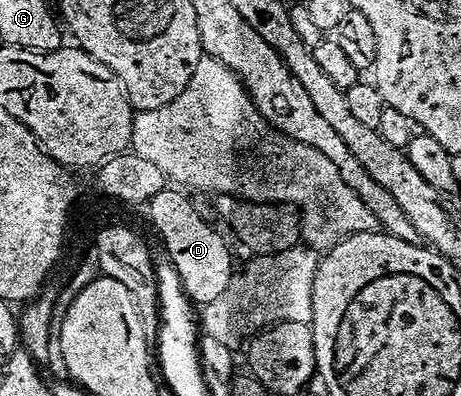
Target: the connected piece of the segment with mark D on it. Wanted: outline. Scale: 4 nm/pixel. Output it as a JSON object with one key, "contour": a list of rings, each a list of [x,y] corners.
{"contour":[[[163,189],[161,191],[157,191],[157,193],[153,197],[151,197],[150,200],[148,200],[148,208],[150,207],[150,223],[152,226],[155,227],[156,230],[158,230],[158,235],[160,238],[162,238],[163,245],[166,246],[166,249],[164,249],[165,254],[168,256],[171,265],[175,267],[176,273],[179,274],[180,281],[183,285],[183,293],[187,296],[189,300],[193,301],[195,304],[205,305],[212,302],[214,299],[220,298],[220,296],[222,296],[225,291],[231,290],[232,279],[230,283],[230,247],[228,244],[226,244],[225,237],[222,236],[221,233],[218,232],[217,229],[214,228],[213,225],[210,224],[209,221],[206,220],[205,217],[202,216],[196,208],[194,208],[193,201],[190,200],[188,196],[181,195],[181,193],[186,194],[178,189]]]}

